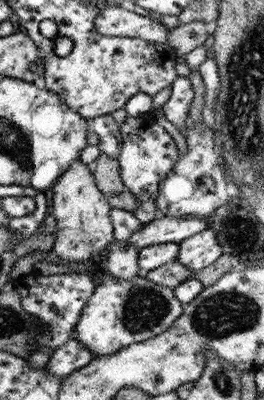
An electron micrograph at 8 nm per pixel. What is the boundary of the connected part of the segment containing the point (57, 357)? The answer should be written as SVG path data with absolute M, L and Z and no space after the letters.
M75 330L71 331L71 337L50 353L49 362L43 368L52 378L65 378L94 360L94 354L87 347L83 347L75 336Z

